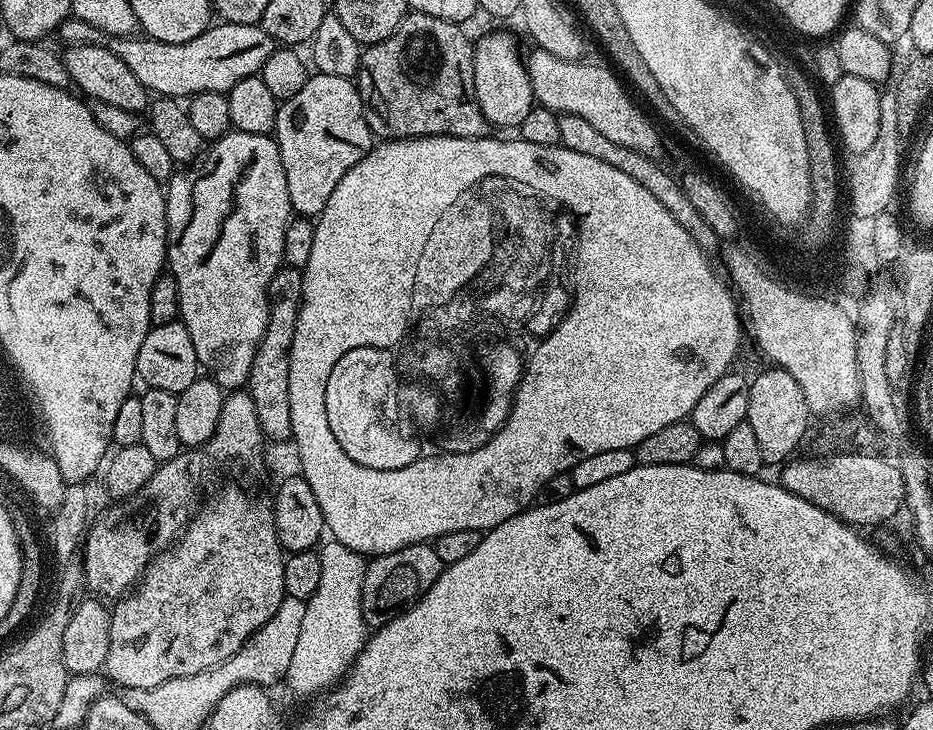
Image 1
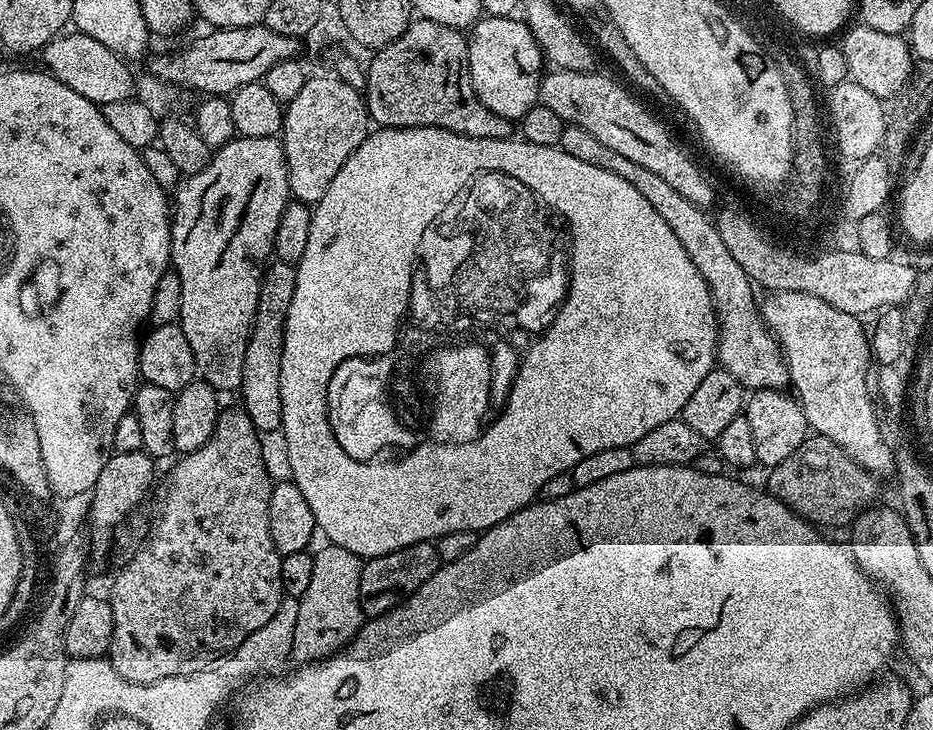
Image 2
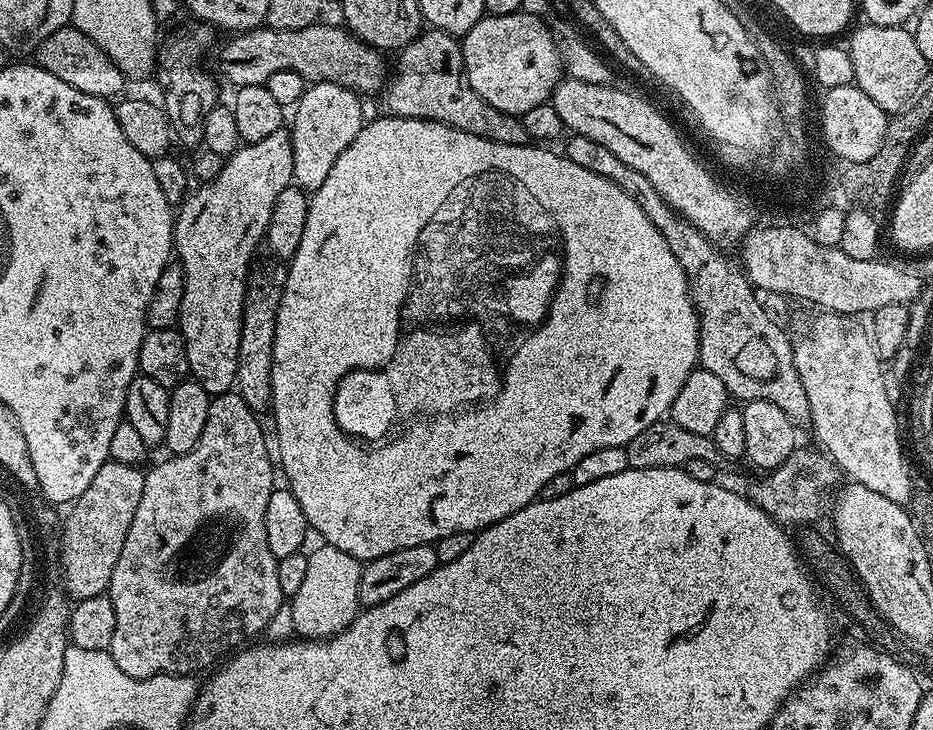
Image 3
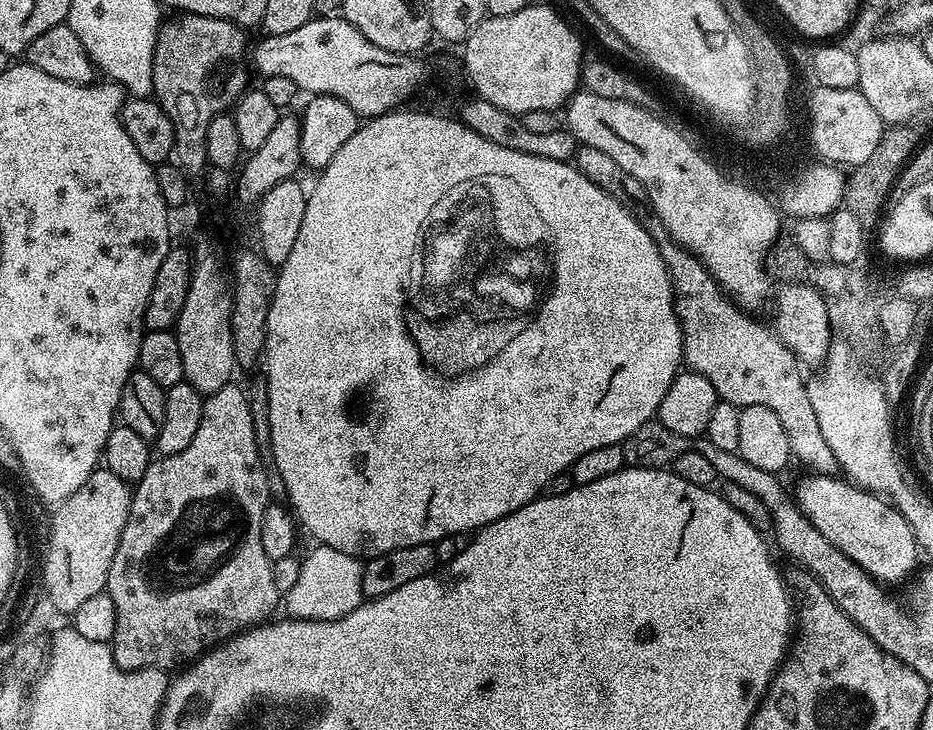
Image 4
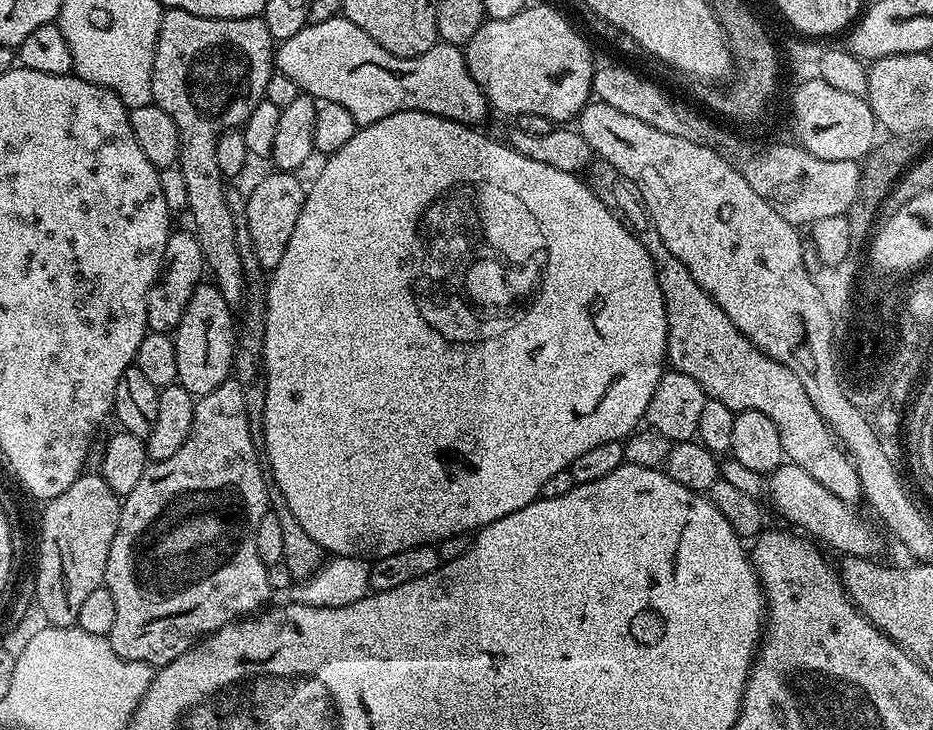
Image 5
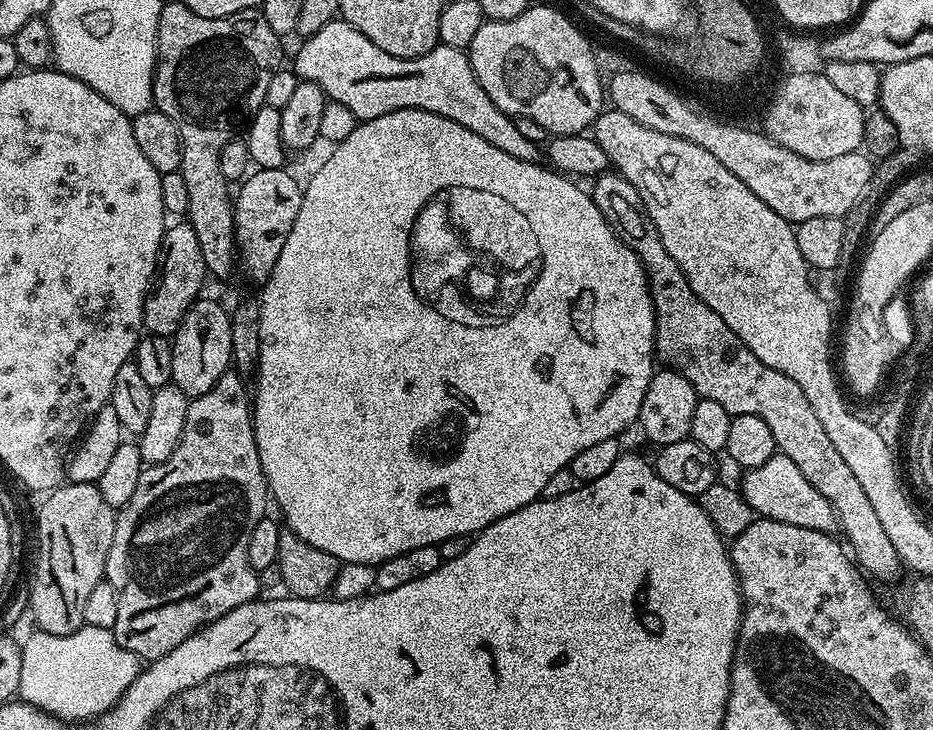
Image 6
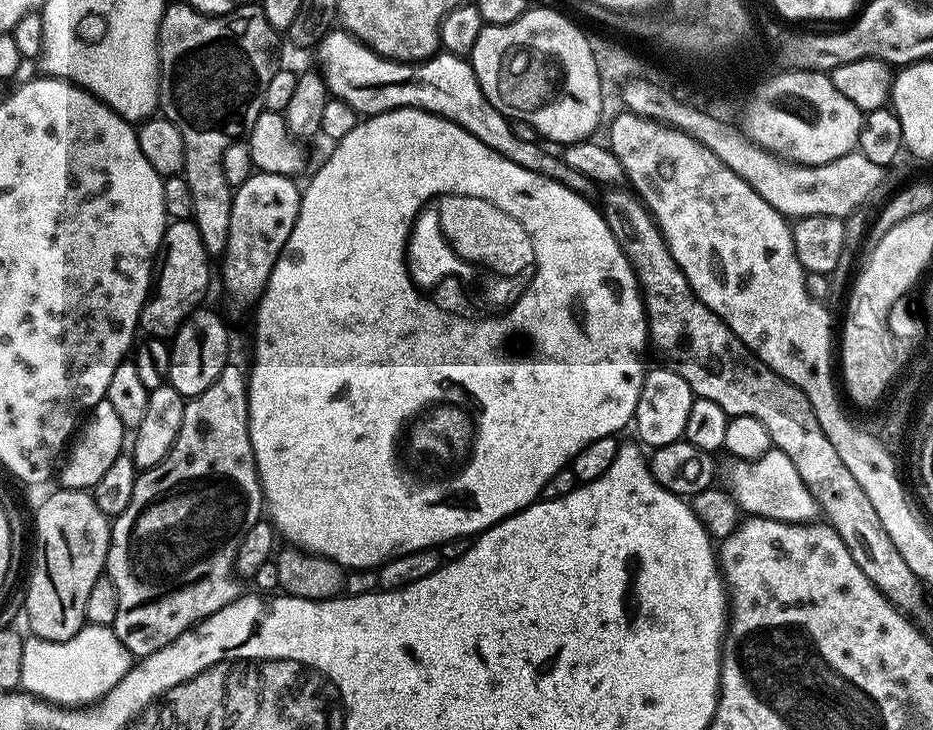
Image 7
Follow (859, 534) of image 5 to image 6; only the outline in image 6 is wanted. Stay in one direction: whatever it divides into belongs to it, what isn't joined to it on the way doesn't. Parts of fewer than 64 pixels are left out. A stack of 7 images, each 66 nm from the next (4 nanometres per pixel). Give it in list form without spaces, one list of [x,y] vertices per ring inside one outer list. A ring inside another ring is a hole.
[[[777,454],[768,462],[762,462],[762,466],[747,469],[743,476],[744,497],[757,517],[786,522],[790,526],[806,526],[810,530],[829,534],[837,531],[836,512],[830,502],[826,502],[826,498],[822,498],[822,494],[818,494],[810,482],[806,482],[802,470],[798,470],[790,458]]]

